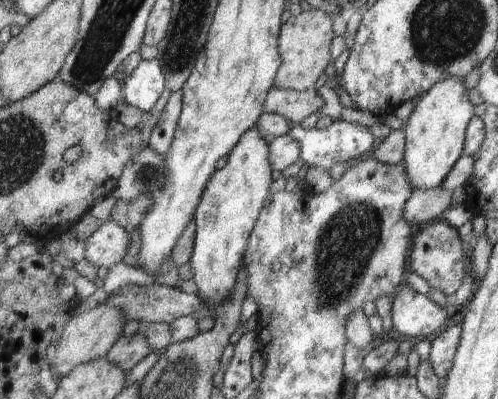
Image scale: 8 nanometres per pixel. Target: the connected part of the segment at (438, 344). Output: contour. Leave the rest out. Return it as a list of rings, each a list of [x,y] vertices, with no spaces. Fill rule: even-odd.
[[[460,324],[444,326],[435,336],[429,339],[429,364],[431,371],[437,378],[446,378],[451,369],[451,360],[455,355],[461,328]]]

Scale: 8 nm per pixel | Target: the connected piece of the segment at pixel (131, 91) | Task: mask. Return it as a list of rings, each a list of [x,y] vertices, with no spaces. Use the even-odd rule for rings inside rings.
[[[143,59],[131,77],[126,79],[124,86],[124,101],[147,115],[167,89],[167,82],[156,59]]]

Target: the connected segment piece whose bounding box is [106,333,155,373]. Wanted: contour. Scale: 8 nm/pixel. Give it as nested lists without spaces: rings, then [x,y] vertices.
[[[136,333],[135,335],[119,338],[106,358],[109,362],[117,364],[123,372],[128,373],[152,352],[155,351],[151,348],[149,340],[143,334]]]

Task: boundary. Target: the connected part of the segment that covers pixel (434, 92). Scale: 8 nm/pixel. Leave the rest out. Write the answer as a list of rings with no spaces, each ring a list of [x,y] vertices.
[[[443,78],[419,98],[403,129],[403,172],[411,190],[439,188],[449,170],[462,156],[464,133],[469,120],[477,113],[467,99],[461,78]]]

